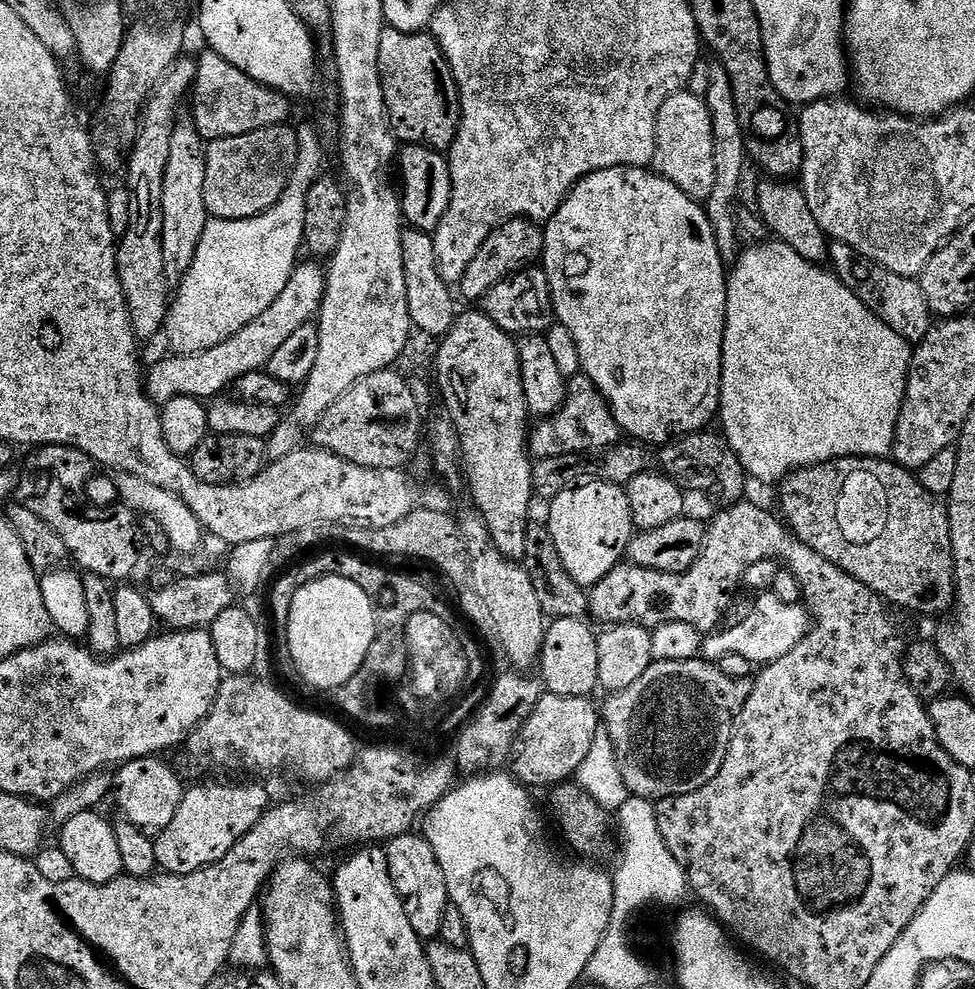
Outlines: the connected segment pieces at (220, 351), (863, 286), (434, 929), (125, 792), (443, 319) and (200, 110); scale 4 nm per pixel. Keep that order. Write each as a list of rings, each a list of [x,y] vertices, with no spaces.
[[[287,295],[280,296],[254,322],[250,322],[252,328],[246,326],[248,332],[244,336],[234,334],[230,341],[232,344],[222,342],[205,352],[199,352],[193,356],[178,356],[168,354],[165,360],[157,362],[153,368],[149,367],[146,372],[146,392],[156,401],[157,405],[162,406],[179,396],[192,396],[195,400],[211,401],[219,397],[223,388],[231,389],[236,380],[248,375],[251,372],[263,372],[267,369],[268,363],[282,350],[282,346],[289,340],[288,332],[292,328],[300,328],[300,320],[305,324],[313,323],[311,316],[296,316],[293,311],[294,303],[288,300]]]
[[[833,243],[830,248],[830,268],[841,282],[865,304],[890,330],[898,333],[903,340],[919,342],[925,340],[934,327],[934,313],[926,302],[919,279],[894,274],[881,264],[867,260],[861,252],[856,252],[848,244]]]
[[[402,835],[387,841],[388,865],[394,886],[404,899],[404,908],[408,912],[414,930],[420,935],[421,940],[432,942],[441,935],[444,914],[450,908],[448,887],[430,842],[423,835],[414,835]]]
[[[144,756],[141,760],[130,760],[127,764],[119,769],[119,778],[114,784],[114,799],[116,804],[120,807],[120,812],[127,823],[133,824],[138,830],[147,832],[149,834],[159,834],[170,826],[170,822],[178,819],[180,808],[184,805],[184,793],[186,785],[176,777],[176,772],[168,764],[163,764],[163,759],[153,758],[151,756]]]
[[[409,227],[402,238],[402,254],[406,270],[406,306],[410,310],[412,327],[417,333],[425,332],[428,336],[443,338],[454,326],[458,308],[453,289],[442,278],[442,274],[438,274],[436,245],[435,239],[429,233],[419,232],[413,227]]]
[[[204,50],[196,60],[196,82],[190,93],[191,104],[190,120],[204,142],[250,134],[275,124],[288,124],[290,120],[289,97],[254,82],[254,78],[242,74],[242,70],[230,66],[226,58],[211,50]]]

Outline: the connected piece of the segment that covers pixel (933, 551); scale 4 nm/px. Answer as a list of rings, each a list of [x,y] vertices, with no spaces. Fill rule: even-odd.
[[[860,457],[856,464],[864,472],[872,472],[880,480],[880,488],[891,494],[893,517],[892,524],[888,524],[888,536],[879,548],[868,548],[860,556],[844,556],[844,564],[848,564],[845,572],[891,605],[924,614],[940,614],[949,609],[955,599],[955,580],[947,505],[930,494],[915,473],[891,459]]]

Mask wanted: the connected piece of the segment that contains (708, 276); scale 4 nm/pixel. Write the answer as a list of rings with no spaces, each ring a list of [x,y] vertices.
[[[607,168],[584,176],[568,191],[562,206],[543,225],[544,255],[542,267],[552,291],[552,310],[555,319],[574,338],[580,355],[583,375],[589,376],[606,398],[621,433],[644,446],[671,444],[681,436],[703,432],[708,423],[720,414],[720,390],[723,386],[724,331],[728,305],[728,277],[726,263],[719,253],[714,229],[705,212],[705,205],[687,196],[674,182],[643,168]]]

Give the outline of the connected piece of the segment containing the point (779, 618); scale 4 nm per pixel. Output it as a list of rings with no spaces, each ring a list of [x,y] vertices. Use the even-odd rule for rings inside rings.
[[[775,591],[759,593],[756,605],[748,612],[745,620],[737,622],[733,628],[716,630],[703,641],[702,656],[709,662],[720,662],[723,656],[737,656],[749,660],[755,666],[767,666],[778,658],[790,654],[798,642],[802,642],[810,630],[810,615],[803,603],[787,604],[775,596]]]

